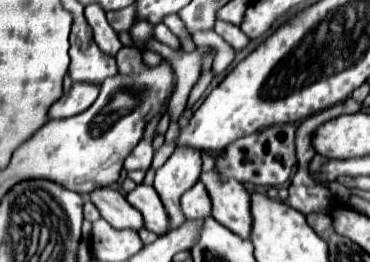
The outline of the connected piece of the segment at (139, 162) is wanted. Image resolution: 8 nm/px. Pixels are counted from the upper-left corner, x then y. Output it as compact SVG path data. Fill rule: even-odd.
M150 124L146 128L146 134L142 138L142 142L136 146L136 150L132 150L132 154L126 158L124 162L124 168L130 172L130 170L148 170L150 164L152 164L152 156L154 156L154 150L152 150L152 134L156 130L156 124Z

